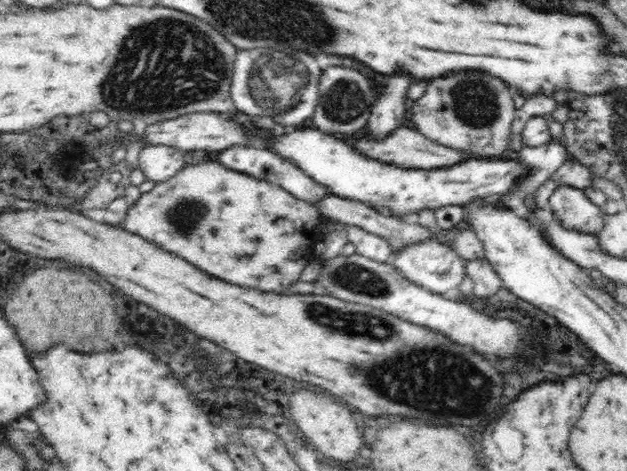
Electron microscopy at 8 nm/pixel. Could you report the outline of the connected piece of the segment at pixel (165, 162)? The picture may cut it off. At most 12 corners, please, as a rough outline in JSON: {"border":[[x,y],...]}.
{"border":[[148,144],[137,168],[157,183],[185,165],[178,148]]}

